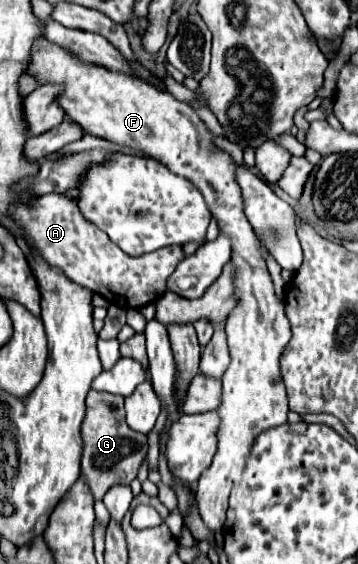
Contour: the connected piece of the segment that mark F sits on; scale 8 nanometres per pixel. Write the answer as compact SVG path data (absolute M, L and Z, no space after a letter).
M39 39L33 45L29 73L41 83L65 85L59 103L65 113L83 127L85 133L107 139L119 147L141 151L145 157L159 161L171 173L187 177L205 197L219 231L223 231L231 241L231 263L235 269L233 287L237 295L237 303L225 321L231 363L221 379L223 393L217 407L221 419L217 431L217 453L209 469L201 473L197 485L197 505L205 525L213 531L221 531L235 477L239 477L245 469L245 459L251 453L257 435L265 429L287 423L289 413L279 359L291 339L291 327L283 309L283 301L273 291L261 251L261 241L243 213L241 189L235 181L237 167L229 153L217 151L209 127L199 119L193 107L177 101L171 93L147 85L141 79L113 73L103 67L85 65L77 57L69 55L69 51L53 45L47 39Z

